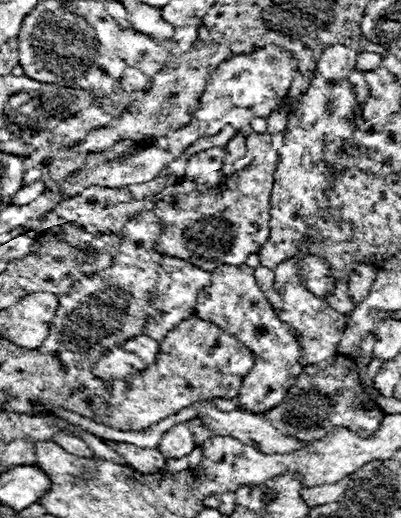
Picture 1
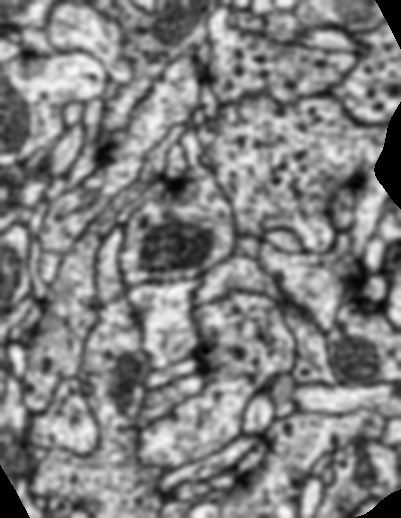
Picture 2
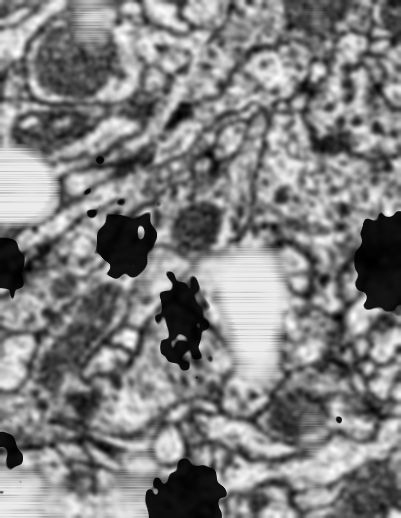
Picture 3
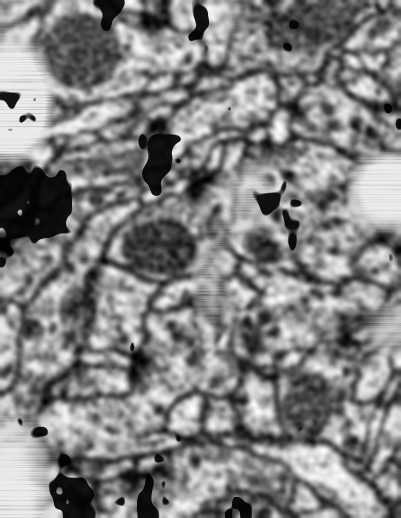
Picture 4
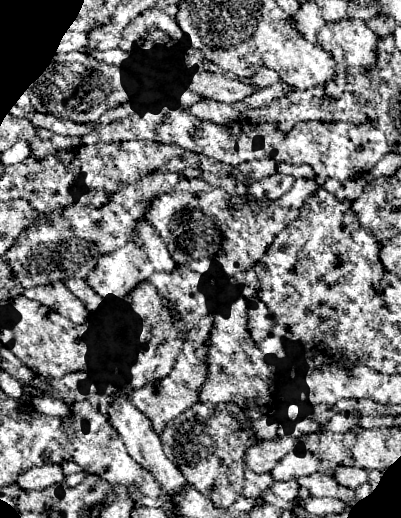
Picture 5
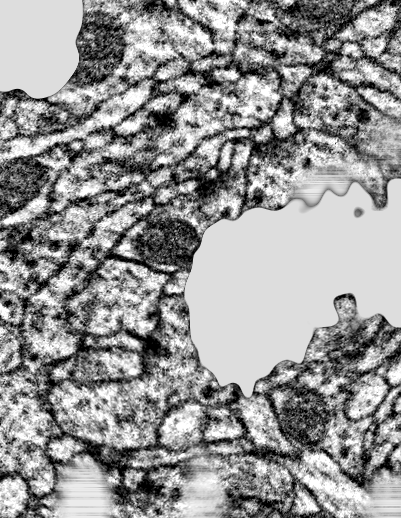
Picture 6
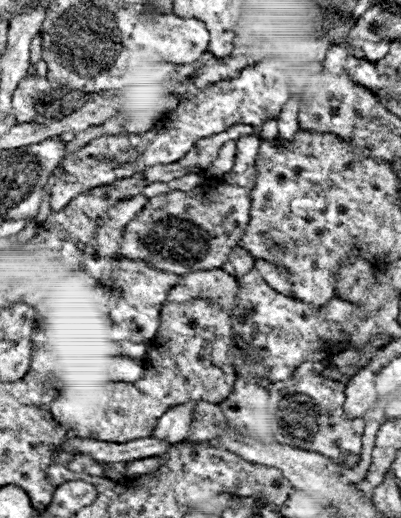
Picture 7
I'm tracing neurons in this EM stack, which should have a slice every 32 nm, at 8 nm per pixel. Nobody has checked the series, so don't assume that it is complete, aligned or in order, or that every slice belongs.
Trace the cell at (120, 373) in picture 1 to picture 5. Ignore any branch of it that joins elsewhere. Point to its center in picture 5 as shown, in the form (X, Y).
(56, 297)

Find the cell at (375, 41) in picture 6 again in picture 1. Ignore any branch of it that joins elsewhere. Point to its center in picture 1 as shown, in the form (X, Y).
(366, 63)

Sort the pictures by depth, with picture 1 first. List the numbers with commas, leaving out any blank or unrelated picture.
1, 3, 5, 2, 7, 4, 6

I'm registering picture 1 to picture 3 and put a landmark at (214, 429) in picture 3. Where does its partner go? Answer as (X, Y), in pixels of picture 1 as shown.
(227, 424)

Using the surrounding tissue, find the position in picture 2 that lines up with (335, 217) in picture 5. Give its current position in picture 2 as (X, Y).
(224, 126)

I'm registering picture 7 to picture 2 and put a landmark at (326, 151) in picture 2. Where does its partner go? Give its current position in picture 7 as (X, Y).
(366, 220)

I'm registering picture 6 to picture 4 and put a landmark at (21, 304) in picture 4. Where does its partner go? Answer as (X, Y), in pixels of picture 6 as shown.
(24, 299)

